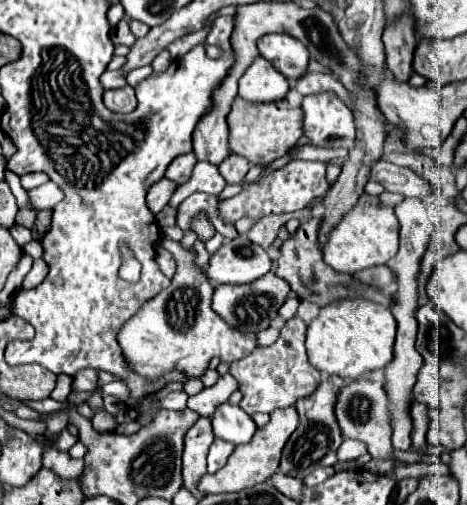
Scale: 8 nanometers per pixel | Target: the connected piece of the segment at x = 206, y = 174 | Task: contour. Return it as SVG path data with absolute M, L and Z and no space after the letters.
M197 162L191 178L175 190L169 206L177 208L185 198L189 198L195 192L205 192L205 194L219 196L223 188L225 188L225 180L221 178L217 166L213 166L209 162Z

